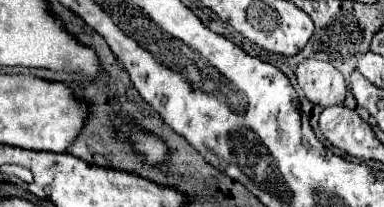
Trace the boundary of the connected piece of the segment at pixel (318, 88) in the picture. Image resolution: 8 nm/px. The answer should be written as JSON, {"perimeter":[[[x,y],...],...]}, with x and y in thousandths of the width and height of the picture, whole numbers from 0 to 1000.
{"perimeter":[[[807,280],[771,329],[771,367],[781,425],[813,502],[833,522],[896,502],[901,386],[865,309]]]}

